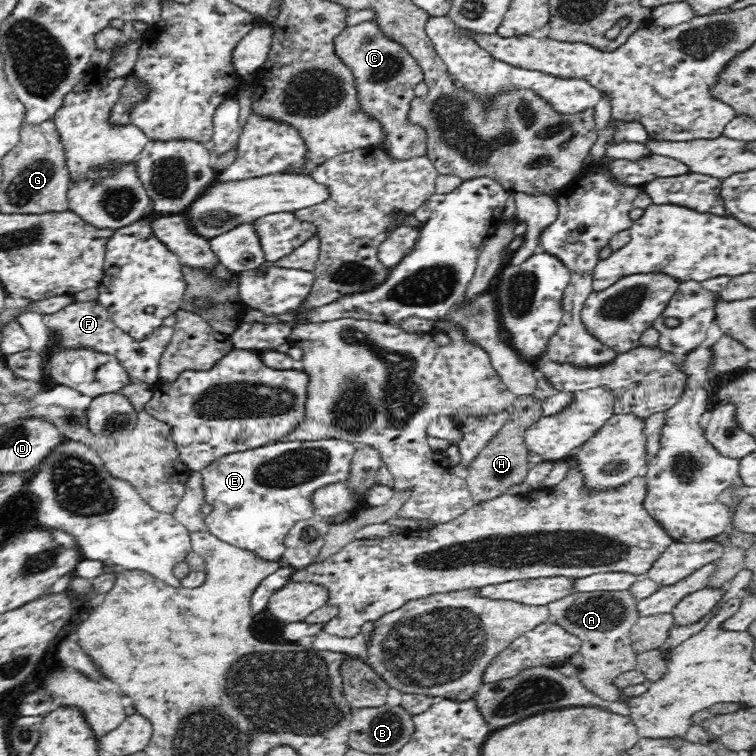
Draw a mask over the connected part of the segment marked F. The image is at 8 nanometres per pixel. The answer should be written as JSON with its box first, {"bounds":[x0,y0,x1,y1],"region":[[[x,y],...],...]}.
{"bounds":[43,300,174,385],"region":[[[98,300],[76,301],[54,314],[43,315],[43,322],[50,332],[55,333],[60,346],[72,350],[92,349],[94,352],[112,354],[119,360],[130,377],[137,378],[148,385],[153,385],[158,379],[160,359],[174,336],[172,327],[162,325],[155,328],[148,338],[140,341],[134,340],[114,324],[107,308],[102,306]]]}

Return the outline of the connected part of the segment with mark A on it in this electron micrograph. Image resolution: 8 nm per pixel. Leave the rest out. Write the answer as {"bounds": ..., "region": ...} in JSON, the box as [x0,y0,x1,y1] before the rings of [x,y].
{"bounds":[546,592,639,700],"region":[[[573,592],[546,606],[553,622],[581,640],[579,652],[583,661],[577,672],[580,682],[602,700],[618,700],[621,689],[613,688],[612,680],[622,672],[634,670],[638,664],[637,652],[632,648],[630,640],[630,630],[639,618],[636,598],[632,592]]]}

